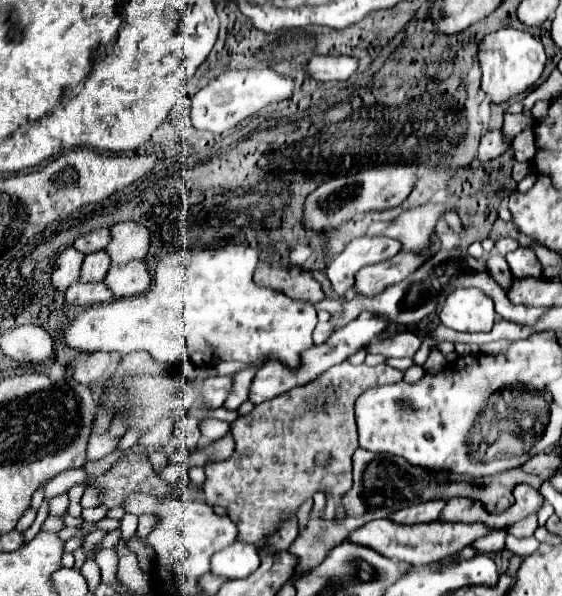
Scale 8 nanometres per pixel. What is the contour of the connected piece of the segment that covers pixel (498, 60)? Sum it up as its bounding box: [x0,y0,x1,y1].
[478,28,546,104]

